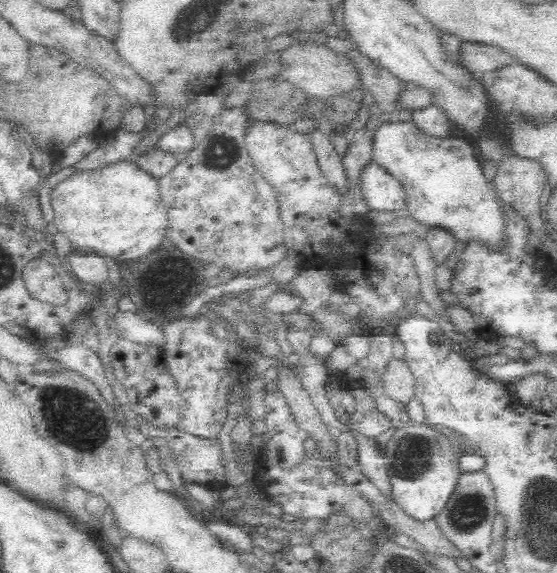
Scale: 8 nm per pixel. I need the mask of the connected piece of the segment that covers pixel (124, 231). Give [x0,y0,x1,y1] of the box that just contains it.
[46,159,166,261]

